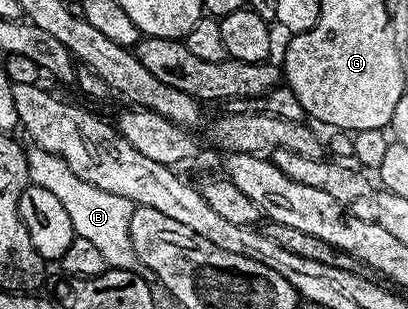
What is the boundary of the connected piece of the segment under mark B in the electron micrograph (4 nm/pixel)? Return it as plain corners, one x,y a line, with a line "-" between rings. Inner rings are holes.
32,144
26,150
28,165
28,181
38,188
46,188
53,196
58,196
62,208
70,216
70,224
74,224
77,238
90,240
106,256
109,267
113,270
129,270
140,274
142,280
155,283
156,277
150,268
146,268
138,260
138,252
134,252
134,244
130,240
130,220
132,219
133,204
126,196
114,196
114,192
102,192
102,188
94,188
94,184
86,184
66,164
66,160
57,154
46,152
42,147

